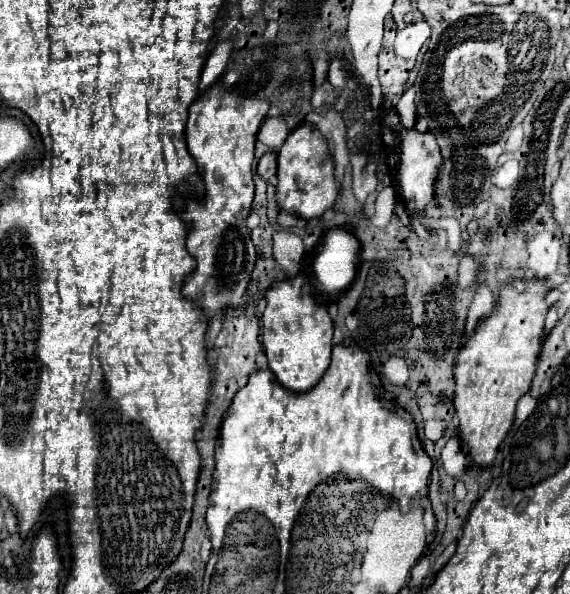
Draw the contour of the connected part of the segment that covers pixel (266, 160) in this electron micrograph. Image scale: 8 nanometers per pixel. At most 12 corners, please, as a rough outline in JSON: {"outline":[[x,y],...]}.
{"outline":[[266,153],[258,161],[258,175],[276,175],[276,153]]}

